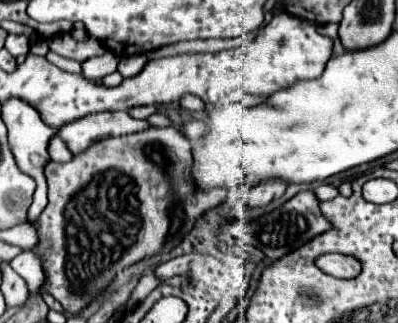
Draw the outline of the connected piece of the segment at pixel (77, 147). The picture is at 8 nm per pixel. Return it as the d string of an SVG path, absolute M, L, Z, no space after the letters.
M115 111L115 113L95 113L81 117L77 121L71 121L59 129L59 137L69 145L73 153L85 151L91 143L115 137L115 135L129 135L147 129L147 121L137 121L129 117L127 111Z

